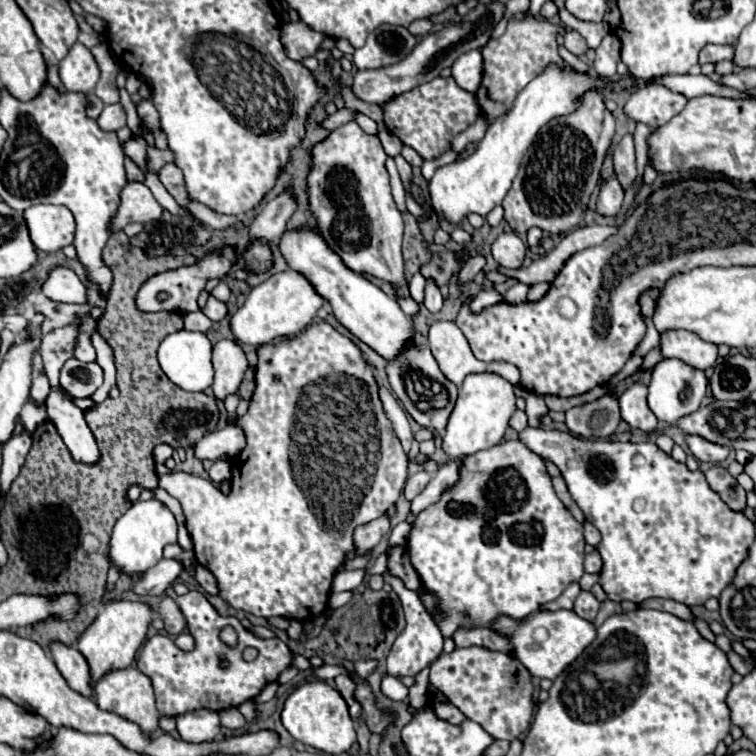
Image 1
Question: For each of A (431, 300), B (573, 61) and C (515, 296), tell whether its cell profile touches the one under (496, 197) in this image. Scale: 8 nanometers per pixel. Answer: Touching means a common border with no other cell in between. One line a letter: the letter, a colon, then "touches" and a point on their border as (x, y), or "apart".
A: apart
B: touches (578, 72)
C: apart

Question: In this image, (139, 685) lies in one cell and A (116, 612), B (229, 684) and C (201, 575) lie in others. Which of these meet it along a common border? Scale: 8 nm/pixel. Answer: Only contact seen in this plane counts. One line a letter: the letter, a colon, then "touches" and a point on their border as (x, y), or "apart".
A: touches (113, 669)
B: touches (153, 689)
C: apart

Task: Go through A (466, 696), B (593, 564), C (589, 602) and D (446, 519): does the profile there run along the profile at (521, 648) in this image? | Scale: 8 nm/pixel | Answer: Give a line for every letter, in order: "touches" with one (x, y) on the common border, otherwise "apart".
A: touches (524, 666)
B: apart
C: touches (582, 617)
D: touches (513, 618)

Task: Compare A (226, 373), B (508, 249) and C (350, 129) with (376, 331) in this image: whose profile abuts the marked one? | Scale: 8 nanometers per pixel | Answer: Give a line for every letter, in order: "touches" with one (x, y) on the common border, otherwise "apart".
A: apart
B: apart
C: touches (339, 256)

